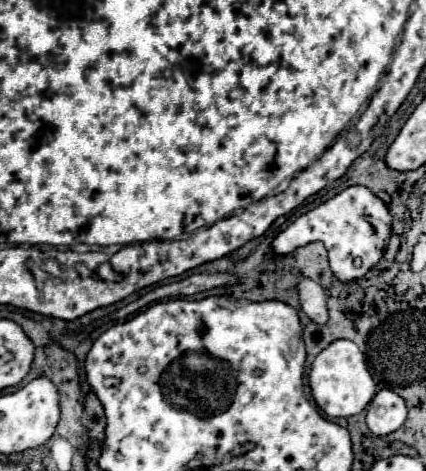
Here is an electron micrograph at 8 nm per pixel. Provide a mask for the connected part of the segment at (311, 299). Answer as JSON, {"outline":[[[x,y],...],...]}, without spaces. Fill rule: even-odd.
{"outline":[[[304,275],[300,277],[296,287],[298,287],[298,299],[300,299],[304,313],[316,323],[326,323],[328,307],[326,307],[324,289],[318,283],[314,283],[312,279],[306,279]]]}

